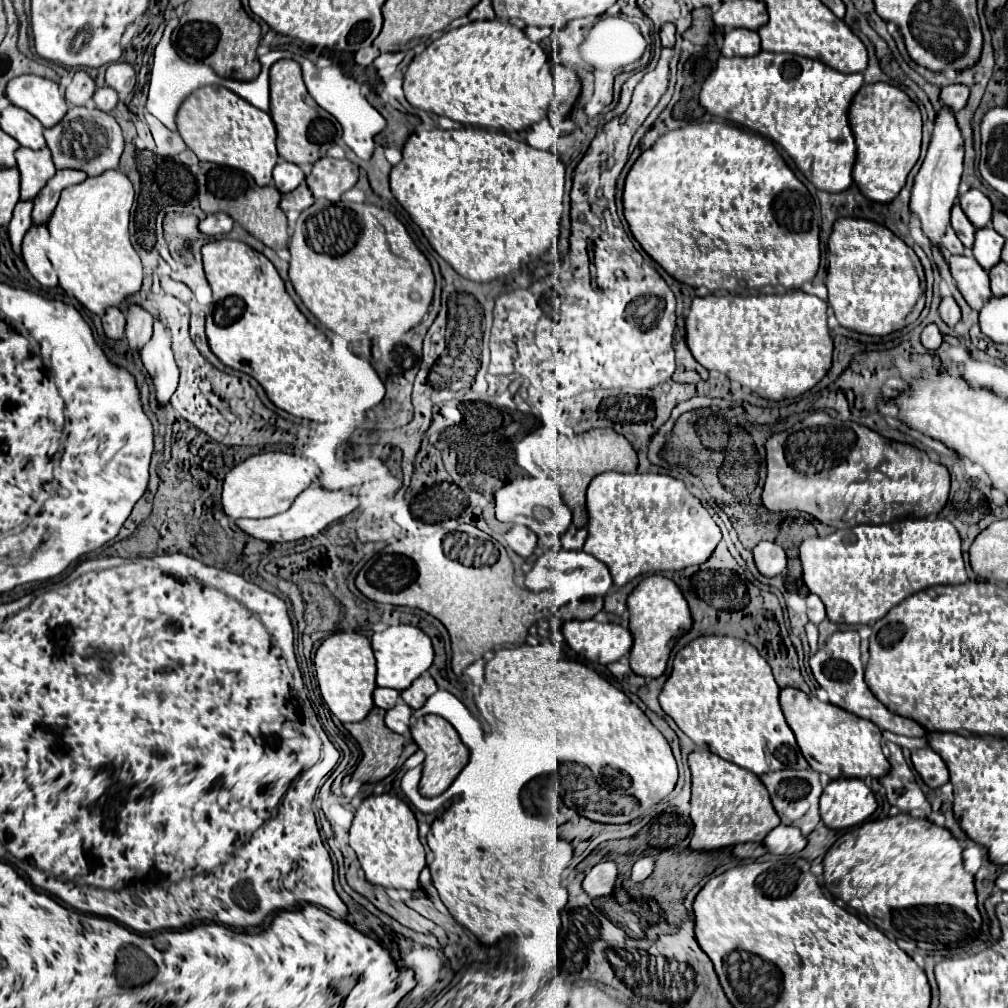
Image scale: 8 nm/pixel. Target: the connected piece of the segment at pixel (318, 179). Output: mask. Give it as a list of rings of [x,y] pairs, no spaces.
[[[324,156],[312,166],[312,172],[306,176],[306,184],[314,198],[338,202],[340,196],[358,182],[358,174],[358,166],[350,160]]]

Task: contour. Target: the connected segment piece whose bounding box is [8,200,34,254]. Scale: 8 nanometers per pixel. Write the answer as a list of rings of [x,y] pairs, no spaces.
[[[20,200],[14,208],[14,216],[10,220],[8,232],[10,232],[10,242],[16,254],[20,254],[20,244],[26,234],[26,230],[32,226],[32,206],[34,200]]]

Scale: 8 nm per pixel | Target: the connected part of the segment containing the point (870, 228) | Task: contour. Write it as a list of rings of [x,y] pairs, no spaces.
[[[838,218],[834,224],[834,232],[828,240],[828,276],[826,276],[828,302],[838,322],[844,328],[850,328],[860,334],[886,336],[890,332],[906,328],[912,320],[916,320],[916,316],[910,316],[910,312],[916,308],[918,298],[924,294],[924,290],[912,264],[914,256],[916,256],[914,250],[906,246],[886,226],[862,218]]]

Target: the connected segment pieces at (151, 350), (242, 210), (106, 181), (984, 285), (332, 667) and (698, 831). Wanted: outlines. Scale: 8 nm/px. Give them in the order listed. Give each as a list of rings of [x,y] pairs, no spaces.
[[[160,316],[154,320],[154,336],[150,338],[150,342],[144,344],[144,348],[140,350],[140,356],[142,356],[144,368],[148,370],[156,386],[156,398],[162,404],[168,402],[178,386],[180,370],[172,352],[170,330]]]
[[[210,162],[200,164],[198,172],[198,200],[200,208],[206,214],[212,212],[224,212],[232,216],[236,224],[240,224],[248,234],[264,242],[268,248],[278,250],[284,248],[288,242],[288,220],[286,214],[280,210],[280,198],[282,194],[274,186],[246,186],[246,196],[244,196],[244,174],[240,170],[216,166]]]
[[[108,170],[100,176],[86,178],[76,186],[68,186],[62,192],[60,202],[48,222],[48,230],[50,230],[48,258],[58,272],[60,286],[70,296],[74,296],[82,306],[86,306],[90,312],[98,316],[102,316],[108,306],[120,306],[130,294],[134,294],[142,286],[142,264],[128,236],[132,202],[134,202],[134,188],[130,178],[120,170]]]
[[[970,254],[950,256],[948,264],[952,278],[956,280],[956,286],[964,294],[970,308],[982,310],[982,306],[992,298],[988,272],[984,272],[984,268],[980,268],[980,264],[976,264],[976,260],[972,260]]]
[[[336,632],[328,636],[314,656],[316,680],[330,712],[340,722],[360,722],[374,708],[372,692],[376,688],[376,660],[370,640],[358,632]]]
[[[706,750],[692,752],[688,756],[688,764],[692,770],[692,850],[710,851],[740,842],[762,842],[764,836],[780,824],[768,790],[756,774]]]

